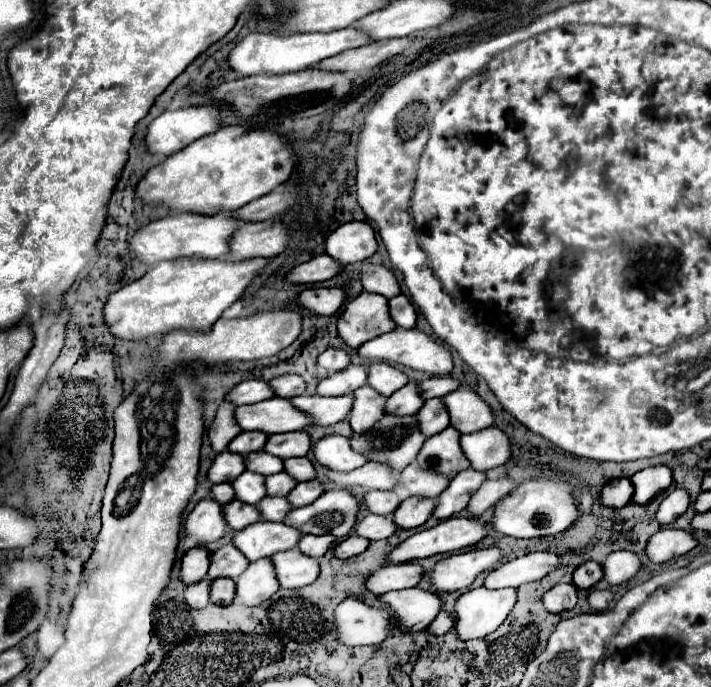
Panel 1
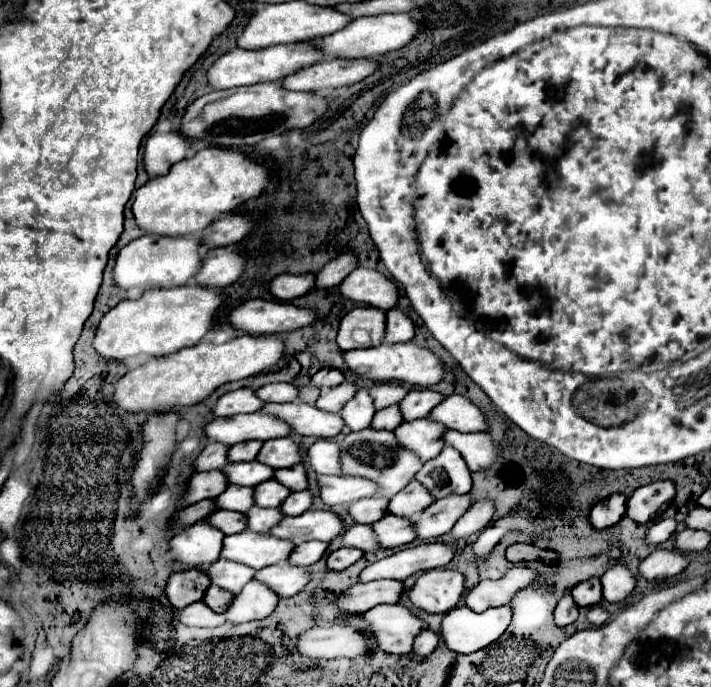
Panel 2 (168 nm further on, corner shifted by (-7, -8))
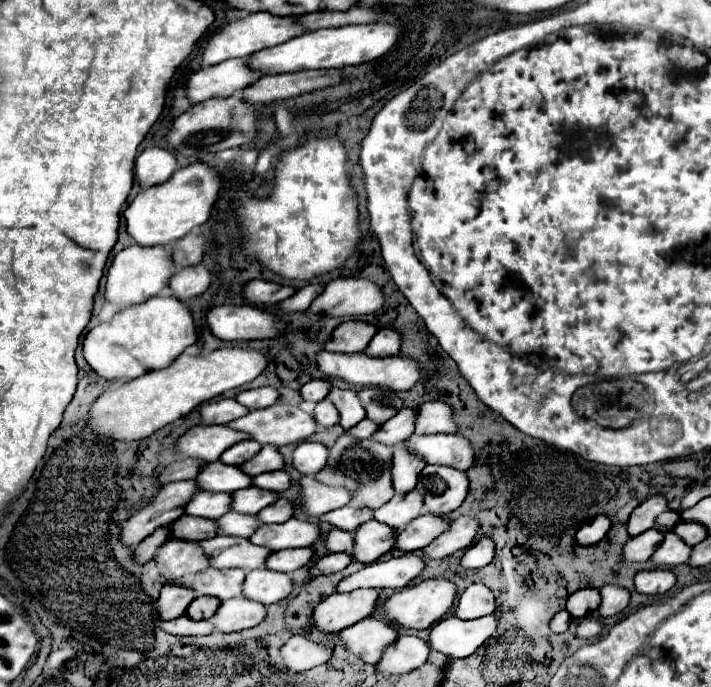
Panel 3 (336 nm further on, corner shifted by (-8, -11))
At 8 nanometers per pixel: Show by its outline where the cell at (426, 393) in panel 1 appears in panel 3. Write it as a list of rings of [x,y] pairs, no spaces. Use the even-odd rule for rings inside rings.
[[[403,407],[397,413],[397,417],[389,419],[389,423],[383,423],[379,431],[373,433],[373,441],[393,447],[395,443],[409,439],[411,433],[413,433],[413,407]]]

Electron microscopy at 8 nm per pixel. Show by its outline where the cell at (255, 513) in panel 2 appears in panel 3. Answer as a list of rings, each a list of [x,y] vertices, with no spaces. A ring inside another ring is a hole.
[[[229,511],[217,519],[219,533],[251,533],[259,527],[255,515],[241,515],[235,511]]]

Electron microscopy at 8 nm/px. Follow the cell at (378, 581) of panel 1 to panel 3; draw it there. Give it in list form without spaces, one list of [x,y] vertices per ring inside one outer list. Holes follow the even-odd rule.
[[[355,589],[353,593],[333,593],[313,609],[311,623],[323,633],[339,633],[345,627],[365,619],[375,609],[377,595],[379,589]]]

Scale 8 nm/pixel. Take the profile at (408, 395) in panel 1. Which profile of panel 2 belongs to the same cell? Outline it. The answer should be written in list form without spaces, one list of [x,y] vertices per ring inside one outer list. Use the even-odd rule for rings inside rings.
[[[394,404],[394,406],[388,406],[388,408],[376,412],[376,416],[372,420],[372,428],[378,428],[378,430],[396,430],[400,422],[404,422],[402,410],[400,410],[398,404]]]

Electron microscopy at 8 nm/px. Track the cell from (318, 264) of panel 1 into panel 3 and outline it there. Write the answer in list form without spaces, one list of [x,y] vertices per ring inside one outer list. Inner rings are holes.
[[[249,281],[243,287],[243,297],[253,303],[253,305],[273,305],[273,303],[281,303],[285,297],[291,297],[295,293],[295,289],[273,283],[273,281]]]

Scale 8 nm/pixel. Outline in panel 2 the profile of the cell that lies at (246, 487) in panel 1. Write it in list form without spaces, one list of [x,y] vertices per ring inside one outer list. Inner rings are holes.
[[[228,486],[224,494],[216,498],[220,508],[224,510],[238,510],[238,512],[248,512],[254,502],[254,488],[244,488],[244,486]]]

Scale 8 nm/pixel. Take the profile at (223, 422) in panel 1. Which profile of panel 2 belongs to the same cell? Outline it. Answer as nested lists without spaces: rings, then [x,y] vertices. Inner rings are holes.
[[[210,442],[202,454],[196,458],[194,462],[194,468],[204,472],[204,470],[218,470],[218,468],[224,468],[226,462],[228,462],[228,446],[222,444],[222,442]]]

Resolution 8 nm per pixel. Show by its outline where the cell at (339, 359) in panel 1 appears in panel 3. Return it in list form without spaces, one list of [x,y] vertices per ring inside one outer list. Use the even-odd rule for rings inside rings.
[[[325,379],[309,381],[309,383],[305,383],[305,385],[301,387],[301,397],[303,397],[303,401],[313,401],[313,403],[317,403],[317,401],[321,401],[321,399],[327,397],[329,389],[331,389],[331,383],[325,381]]]

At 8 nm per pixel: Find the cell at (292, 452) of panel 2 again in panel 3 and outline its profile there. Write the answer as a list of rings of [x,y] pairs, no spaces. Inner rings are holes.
[[[265,445],[253,459],[239,465],[239,469],[249,477],[255,477],[259,473],[267,473],[267,471],[277,471],[277,469],[283,469],[283,457],[277,451],[277,447]]]

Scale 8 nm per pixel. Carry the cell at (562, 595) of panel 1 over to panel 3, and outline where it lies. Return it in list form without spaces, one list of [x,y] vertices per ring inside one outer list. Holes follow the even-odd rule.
[[[559,611],[553,619],[551,619],[551,631],[553,633],[565,633],[571,625],[571,615],[567,611]]]

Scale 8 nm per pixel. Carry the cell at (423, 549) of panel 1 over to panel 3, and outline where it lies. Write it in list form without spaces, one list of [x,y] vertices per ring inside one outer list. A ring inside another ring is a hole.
[[[407,553],[407,555],[401,555],[397,559],[389,559],[383,563],[375,561],[371,565],[365,565],[361,571],[339,581],[335,591],[349,593],[349,591],[355,591],[361,587],[401,589],[401,587],[407,587],[409,581],[415,579],[421,571],[423,571],[423,561],[417,555]]]

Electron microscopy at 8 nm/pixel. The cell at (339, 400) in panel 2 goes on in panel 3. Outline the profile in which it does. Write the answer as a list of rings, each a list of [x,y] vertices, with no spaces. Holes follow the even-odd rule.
[[[323,399],[323,401],[319,401],[319,403],[315,405],[313,417],[315,417],[315,421],[317,421],[321,427],[333,427],[335,423],[339,423],[337,409],[333,407],[333,403],[329,403],[329,399]]]

